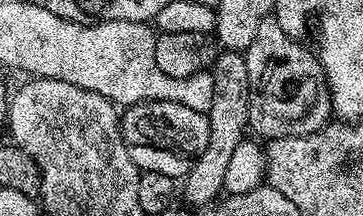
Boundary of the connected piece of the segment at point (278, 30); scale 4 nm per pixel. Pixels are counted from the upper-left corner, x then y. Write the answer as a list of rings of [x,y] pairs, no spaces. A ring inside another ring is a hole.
[[[273,16],[262,20],[244,56],[250,76],[251,134],[259,133],[254,135],[262,139],[303,137],[331,120],[330,88],[322,64],[311,50],[309,53],[302,43],[287,35]]]

